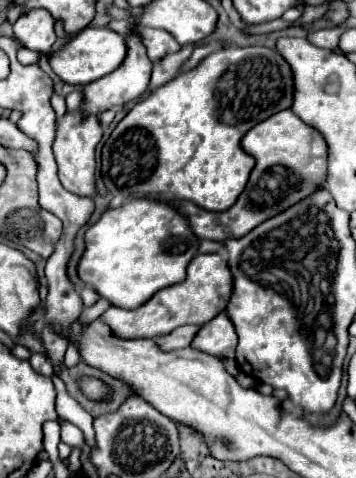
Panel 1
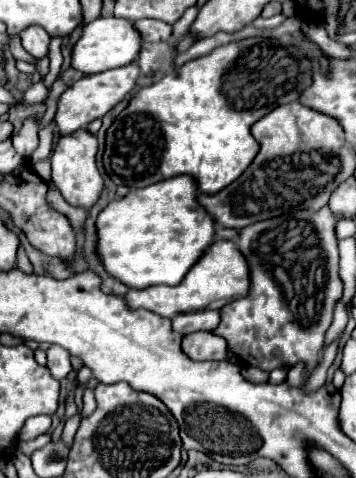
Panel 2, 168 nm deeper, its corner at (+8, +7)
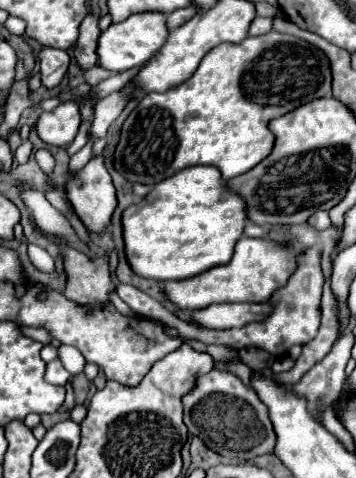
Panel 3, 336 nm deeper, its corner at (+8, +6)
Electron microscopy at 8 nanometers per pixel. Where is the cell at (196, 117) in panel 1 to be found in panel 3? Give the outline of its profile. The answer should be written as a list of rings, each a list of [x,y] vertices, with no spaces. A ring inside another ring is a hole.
[[[270,31],[260,37],[246,37],[242,43],[224,43],[212,49],[196,73],[166,93],[148,93],[124,121],[120,143],[114,155],[116,171],[130,183],[156,185],[192,165],[216,165],[230,181],[266,159],[274,149],[274,135],[268,123],[314,99],[332,95],[332,71],[328,57],[314,45],[294,35]]]

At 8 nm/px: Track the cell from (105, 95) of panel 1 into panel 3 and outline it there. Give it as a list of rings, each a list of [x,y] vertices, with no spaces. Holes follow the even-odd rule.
[[[66,101],[62,105],[58,105],[52,113],[44,111],[40,113],[40,117],[36,119],[36,133],[38,137],[48,143],[48,145],[56,145],[56,147],[66,147],[74,141],[78,127],[80,127],[80,109],[78,109],[78,101]]]

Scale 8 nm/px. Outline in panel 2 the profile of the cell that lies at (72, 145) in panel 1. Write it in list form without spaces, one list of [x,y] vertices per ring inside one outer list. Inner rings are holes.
[[[80,128],[66,136],[60,134],[56,140],[56,148],[50,158],[52,160],[52,180],[56,188],[60,190],[60,194],[64,196],[64,200],[72,206],[90,208],[100,196],[104,180],[96,168],[96,152],[98,152],[98,142],[94,134],[90,134],[86,128]]]

